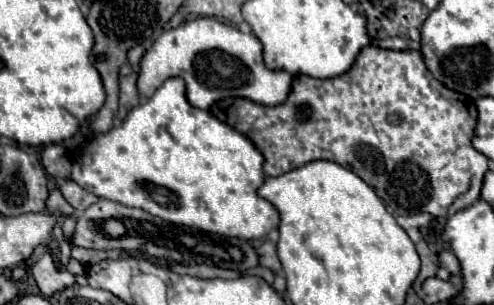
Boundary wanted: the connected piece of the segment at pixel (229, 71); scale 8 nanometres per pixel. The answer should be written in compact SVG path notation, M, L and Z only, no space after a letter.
M196 17L192 21L184 21L176 29L164 31L160 37L156 37L154 45L142 55L140 61L140 73L138 73L138 93L142 99L150 99L154 91L170 77L182 77L186 81L186 99L192 107L208 109L214 101L220 101L224 97L244 97L260 105L280 105L288 97L292 75L288 71L270 71L262 63L262 43L256 35L244 35L236 27L230 27L218 19L212 17Z

